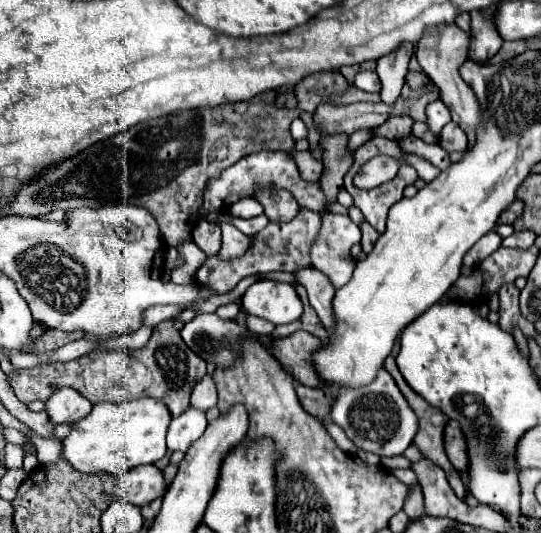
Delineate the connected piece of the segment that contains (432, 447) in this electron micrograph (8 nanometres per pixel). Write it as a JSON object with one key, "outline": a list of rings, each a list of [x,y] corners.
{"outline":[[[395,347],[389,355],[389,359],[385,359],[385,369],[393,375],[397,387],[401,389],[401,393],[405,395],[405,399],[409,401],[409,405],[413,407],[413,411],[417,411],[419,417],[419,431],[415,437],[415,445],[419,447],[419,451],[423,453],[423,457],[427,457],[429,461],[433,461],[435,465],[439,465],[449,479],[449,485],[453,487],[455,495],[459,499],[465,499],[467,495],[467,487],[461,481],[461,475],[455,471],[455,467],[451,465],[451,461],[445,455],[445,425],[447,425],[447,417],[437,409],[431,407],[429,403],[425,403],[425,399],[421,399],[421,395],[417,395],[403,379],[403,375],[399,373],[397,365],[395,365],[395,357],[399,353],[399,347]]]}

